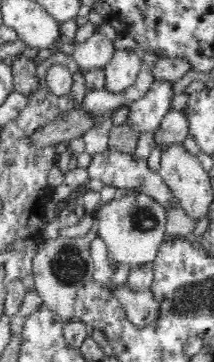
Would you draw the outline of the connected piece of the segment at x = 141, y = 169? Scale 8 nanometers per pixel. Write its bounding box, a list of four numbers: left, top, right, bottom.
[88,153,177,210]

